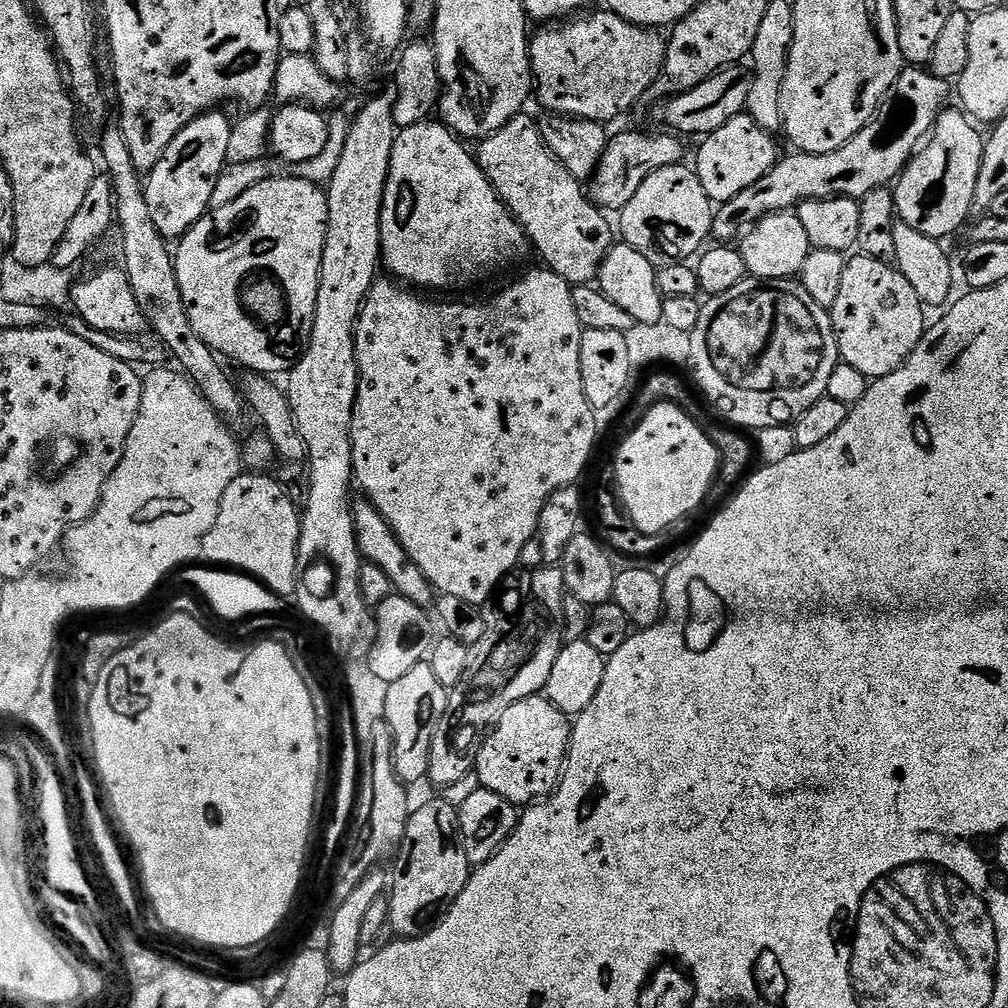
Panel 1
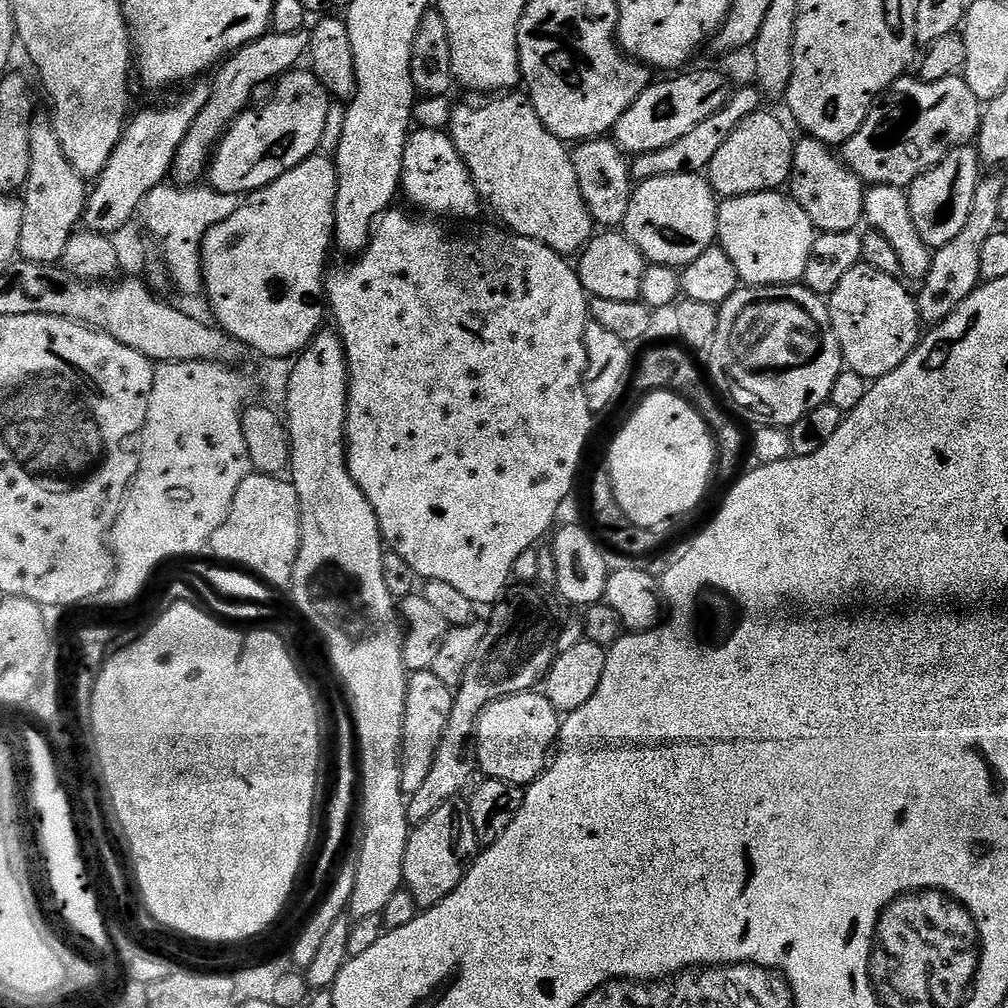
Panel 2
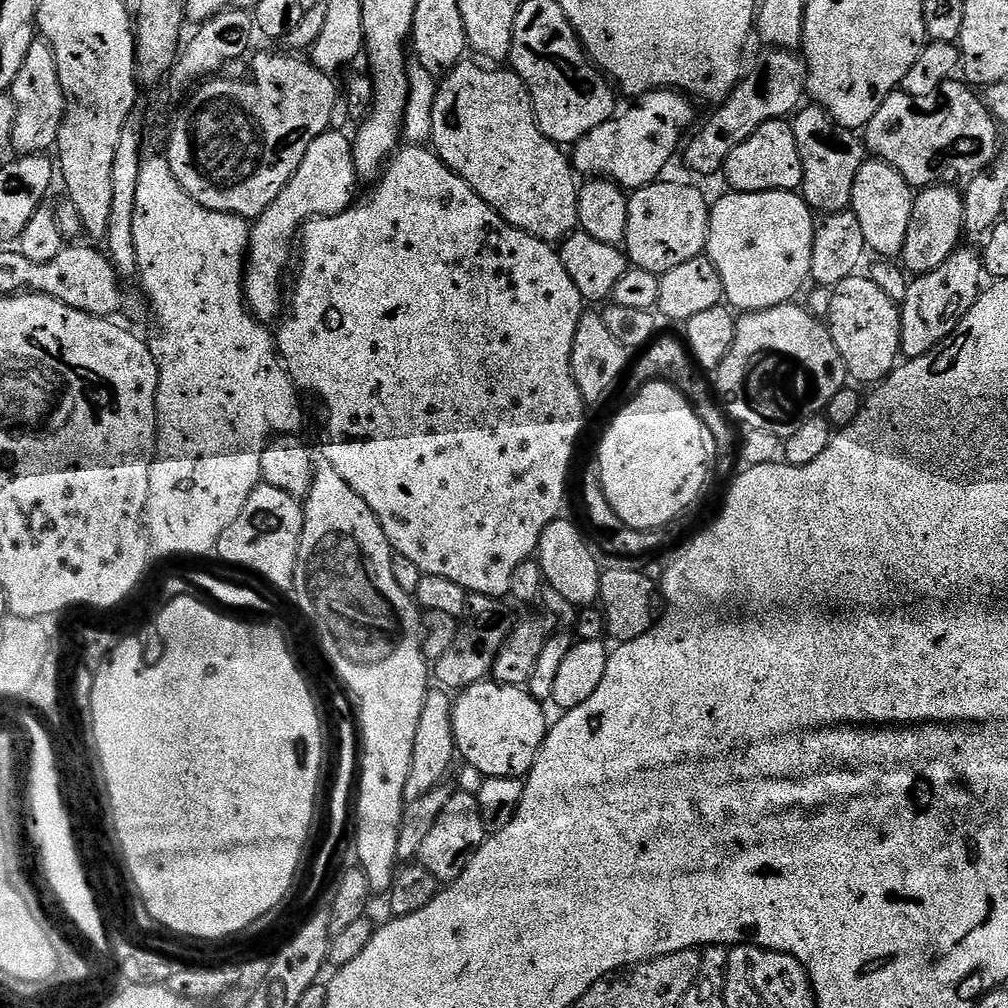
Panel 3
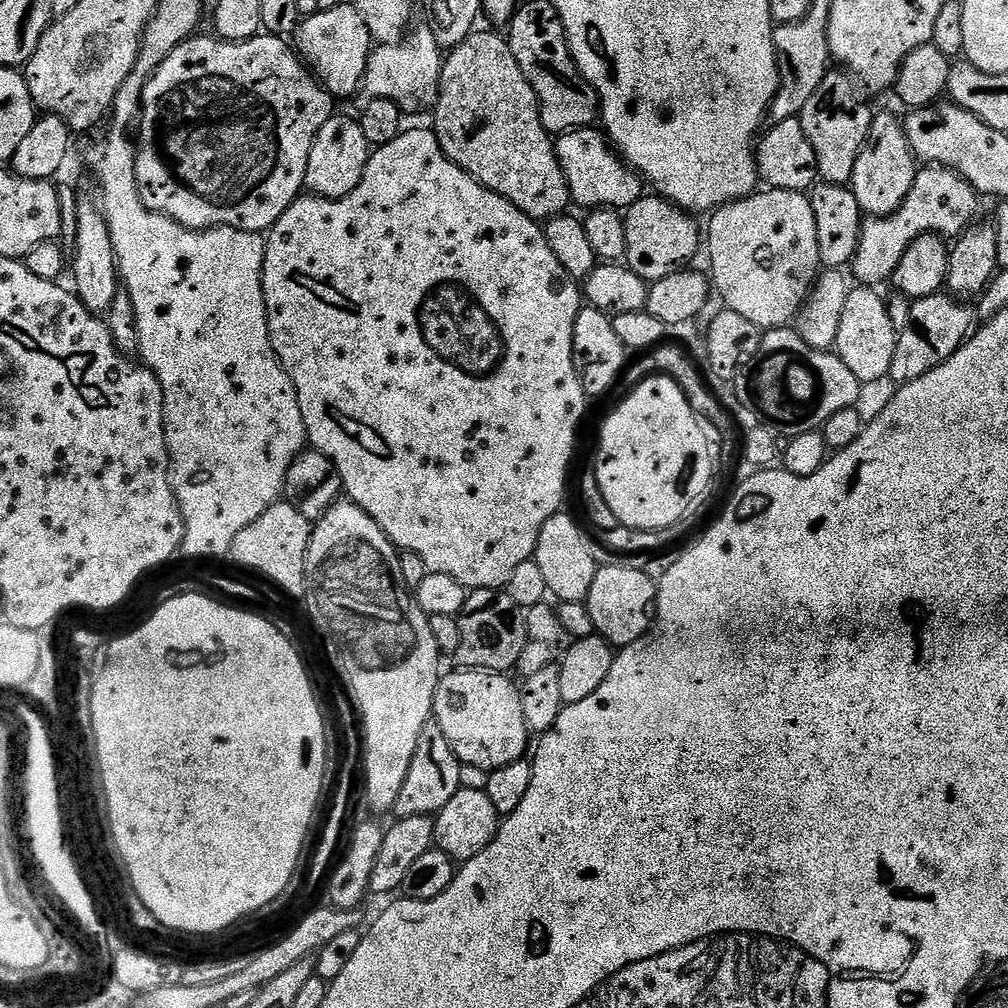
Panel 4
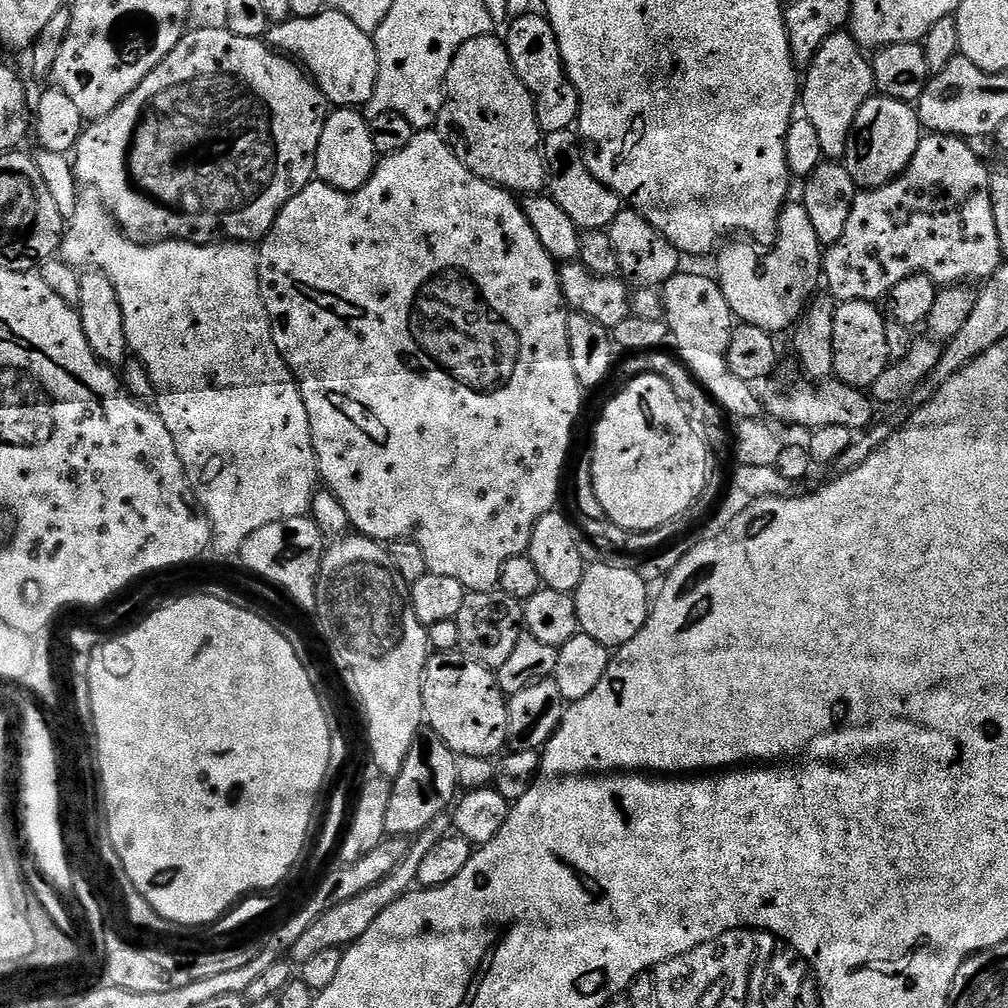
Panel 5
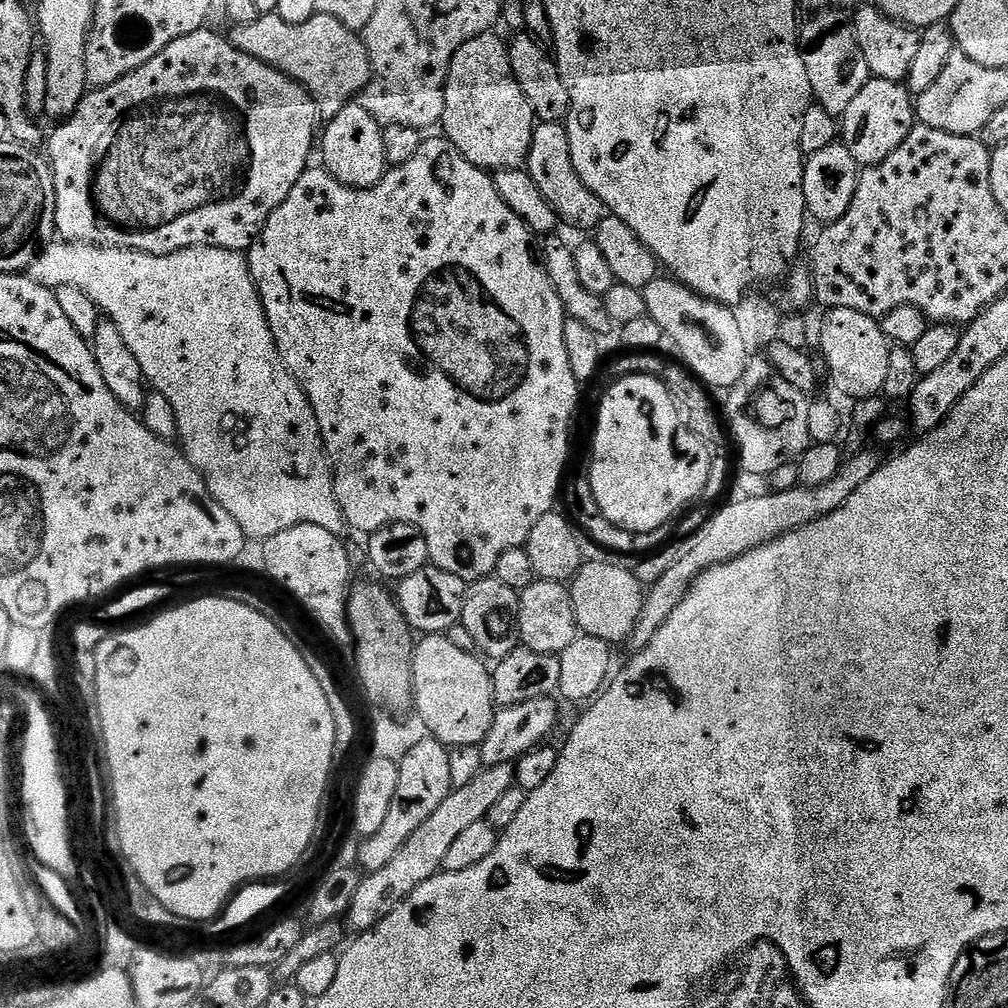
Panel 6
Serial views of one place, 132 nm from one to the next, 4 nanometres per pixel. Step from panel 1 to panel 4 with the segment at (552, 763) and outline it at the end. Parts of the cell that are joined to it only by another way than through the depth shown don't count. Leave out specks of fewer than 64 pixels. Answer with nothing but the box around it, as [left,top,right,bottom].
[432,668,530,773]

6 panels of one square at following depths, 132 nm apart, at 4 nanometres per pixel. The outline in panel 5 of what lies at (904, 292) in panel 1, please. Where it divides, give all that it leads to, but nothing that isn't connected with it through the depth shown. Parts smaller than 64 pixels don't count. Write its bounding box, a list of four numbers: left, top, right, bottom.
[834,300,890,390]

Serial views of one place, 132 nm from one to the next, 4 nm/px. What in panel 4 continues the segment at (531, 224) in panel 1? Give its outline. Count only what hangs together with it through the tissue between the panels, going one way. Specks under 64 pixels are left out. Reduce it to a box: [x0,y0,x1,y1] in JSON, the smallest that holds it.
[434,31,572,222]

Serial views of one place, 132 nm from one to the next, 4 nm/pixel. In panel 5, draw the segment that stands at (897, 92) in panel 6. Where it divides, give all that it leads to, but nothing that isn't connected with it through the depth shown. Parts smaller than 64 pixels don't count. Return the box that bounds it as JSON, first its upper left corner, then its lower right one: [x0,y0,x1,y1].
[842,94,921,189]

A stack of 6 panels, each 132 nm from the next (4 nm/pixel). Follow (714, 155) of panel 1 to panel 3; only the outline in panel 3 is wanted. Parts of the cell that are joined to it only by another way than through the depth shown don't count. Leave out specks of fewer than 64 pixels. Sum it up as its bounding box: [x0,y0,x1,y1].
[722,119,804,192]

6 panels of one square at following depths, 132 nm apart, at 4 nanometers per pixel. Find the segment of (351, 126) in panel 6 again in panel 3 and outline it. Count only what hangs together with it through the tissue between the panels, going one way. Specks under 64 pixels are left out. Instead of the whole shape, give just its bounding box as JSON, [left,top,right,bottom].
[244,130,358,322]

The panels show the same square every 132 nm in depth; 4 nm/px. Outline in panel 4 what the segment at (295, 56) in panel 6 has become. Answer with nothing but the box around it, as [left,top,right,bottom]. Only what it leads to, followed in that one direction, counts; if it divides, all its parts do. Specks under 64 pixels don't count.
[294,2,374,98]

